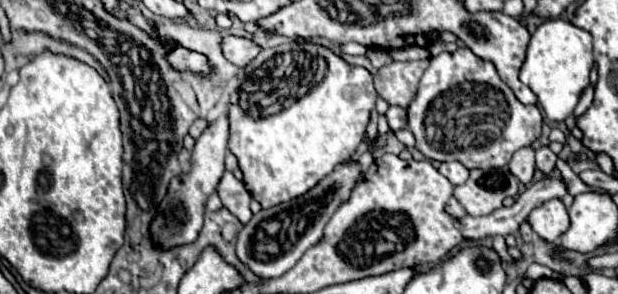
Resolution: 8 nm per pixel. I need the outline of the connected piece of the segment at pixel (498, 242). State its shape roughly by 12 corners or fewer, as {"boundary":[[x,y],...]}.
{"boundary":[[500,235],[492,238],[492,247],[502,262],[513,263],[505,239]]}

